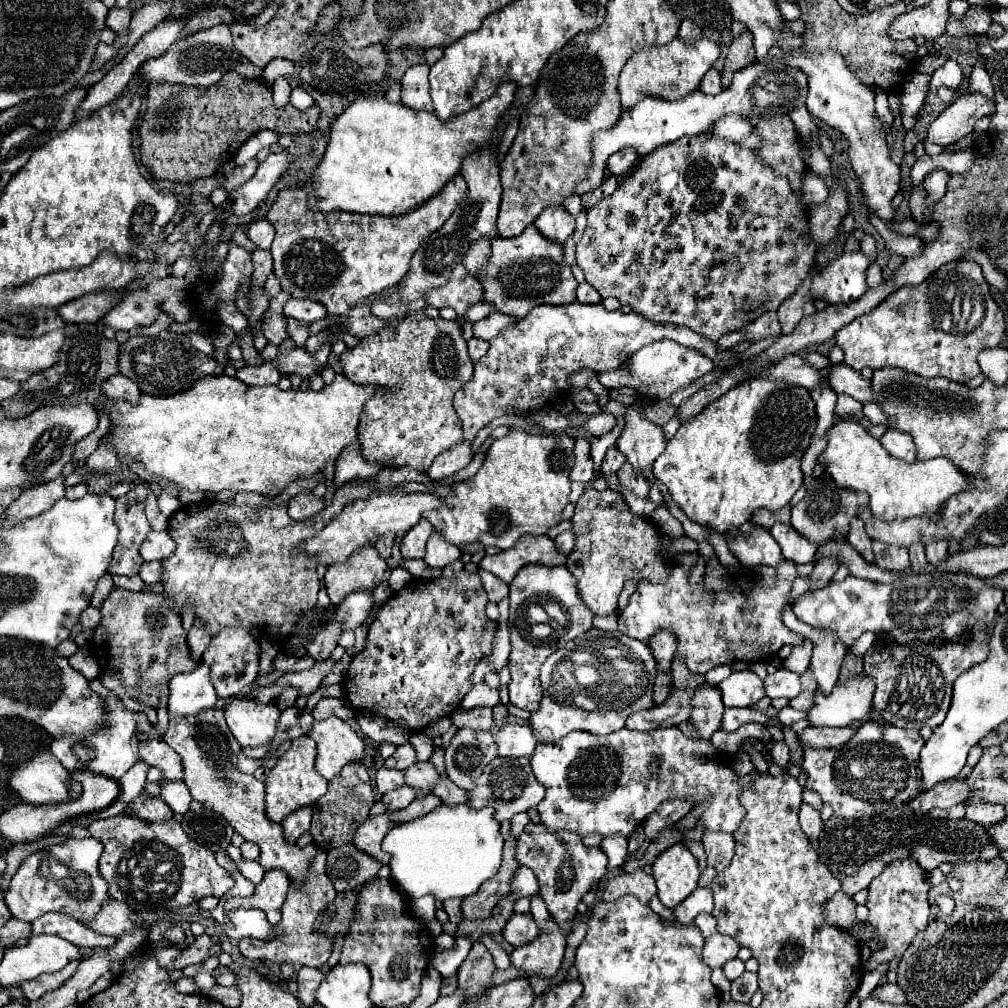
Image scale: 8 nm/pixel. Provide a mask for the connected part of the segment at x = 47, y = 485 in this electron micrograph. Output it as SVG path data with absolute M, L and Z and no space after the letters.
M64 476L24 490L20 494L20 498L14 500L6 508L8 510L6 512L8 524L16 524L16 522L22 522L26 518L34 518L34 516L46 512L56 500L60 500L64 496L64 490L66 490Z

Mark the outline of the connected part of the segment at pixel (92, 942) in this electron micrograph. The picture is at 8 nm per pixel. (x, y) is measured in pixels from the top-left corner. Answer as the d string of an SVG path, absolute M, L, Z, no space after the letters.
M48 912L38 920L34 920L32 934L56 934L80 948L112 948L116 942L114 936L96 934L94 930L86 928L72 916L56 914L56 912Z

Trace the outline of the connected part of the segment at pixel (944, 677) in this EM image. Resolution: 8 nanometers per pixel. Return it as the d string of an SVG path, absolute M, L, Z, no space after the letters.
M988 640L986 642L916 642L916 644L886 644L886 646L872 646L866 654L864 654L864 672L868 672L868 676L872 676L876 680L876 692L874 692L874 710L878 710L882 714L882 718L898 728L922 728L922 726L930 726L936 728L944 722L946 712L950 708L950 700L952 700L952 686L954 680L968 670L970 666L982 662L988 656Z

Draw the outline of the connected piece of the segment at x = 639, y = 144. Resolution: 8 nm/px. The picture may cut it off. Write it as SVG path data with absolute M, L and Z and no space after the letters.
M772 48L766 62L756 62L736 72L730 88L724 88L718 96L712 96L712 98L706 98L706 94L702 94L700 90L680 100L644 96L632 108L622 110L620 120L612 128L600 130L594 134L592 164L588 166L588 178L580 180L580 186L576 186L574 194L582 196L582 194L596 190L604 180L606 160L620 148L634 148L638 156L646 156L660 144L672 144L684 136L706 134L708 128L712 128L712 124L726 114L740 114L748 118L752 124L758 124L760 120L768 120L776 114L788 114L792 108L804 106L806 92L808 92L806 76L800 70L782 64L780 58L782 58L782 52L778 48Z

